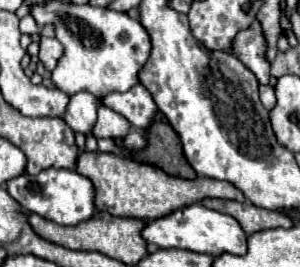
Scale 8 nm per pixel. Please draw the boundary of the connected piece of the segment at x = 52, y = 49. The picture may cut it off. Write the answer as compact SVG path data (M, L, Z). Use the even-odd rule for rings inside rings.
M40 35L40 61L46 65L46 69L54 69L58 59L62 57L64 47L60 45L60 41L56 37L42 37Z

